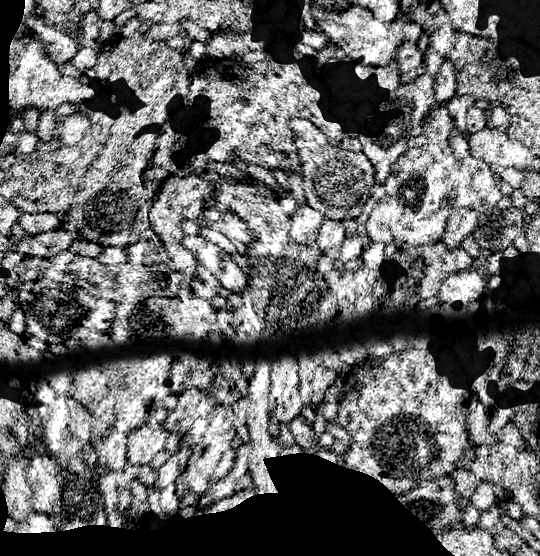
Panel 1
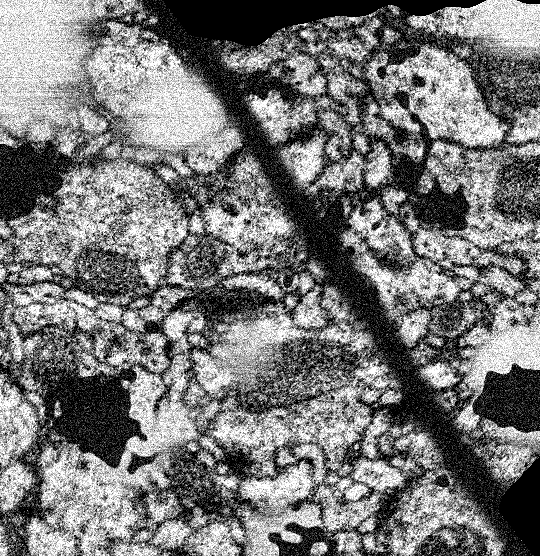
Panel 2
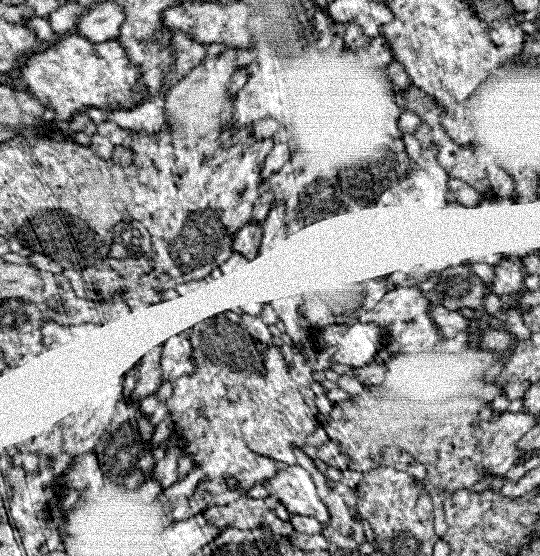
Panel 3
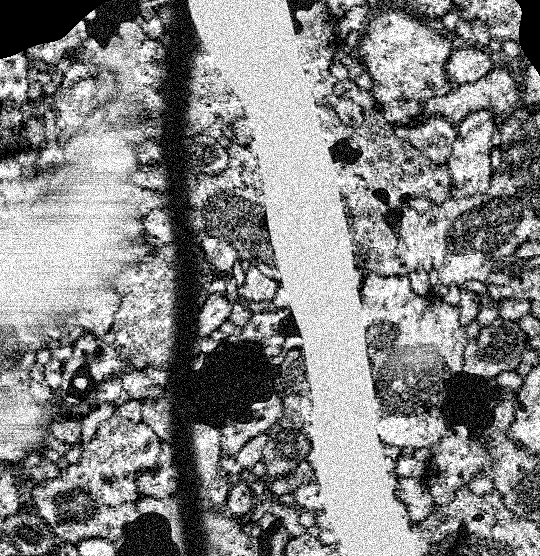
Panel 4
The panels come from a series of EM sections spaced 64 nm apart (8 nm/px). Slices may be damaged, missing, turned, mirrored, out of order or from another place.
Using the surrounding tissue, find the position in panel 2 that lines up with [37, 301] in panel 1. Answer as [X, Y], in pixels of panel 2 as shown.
[38, 348]

